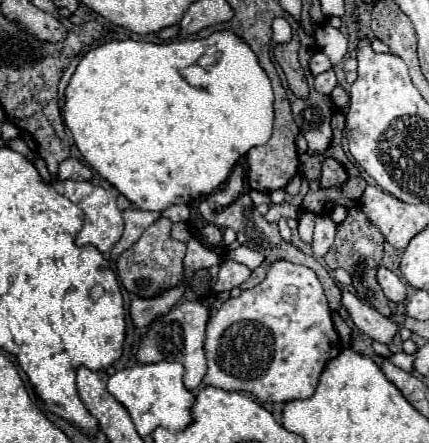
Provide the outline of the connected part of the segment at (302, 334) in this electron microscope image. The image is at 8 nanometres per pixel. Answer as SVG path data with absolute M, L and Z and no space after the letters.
M274 262L262 284L244 290L238 298L230 298L216 310L206 328L206 360L208 372L204 386L216 386L228 392L250 392L260 402L288 402L310 398L316 390L318 376L326 362L342 350L342 342L334 330L330 308L316 274L292 262Z

